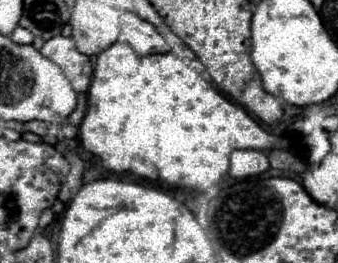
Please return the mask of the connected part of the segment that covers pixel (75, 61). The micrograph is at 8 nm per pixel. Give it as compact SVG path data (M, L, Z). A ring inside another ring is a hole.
M55 36L43 44L41 54L63 70L63 74L69 78L71 86L77 92L89 90L89 84L93 78L93 64L91 64L89 56L77 52L73 38Z

